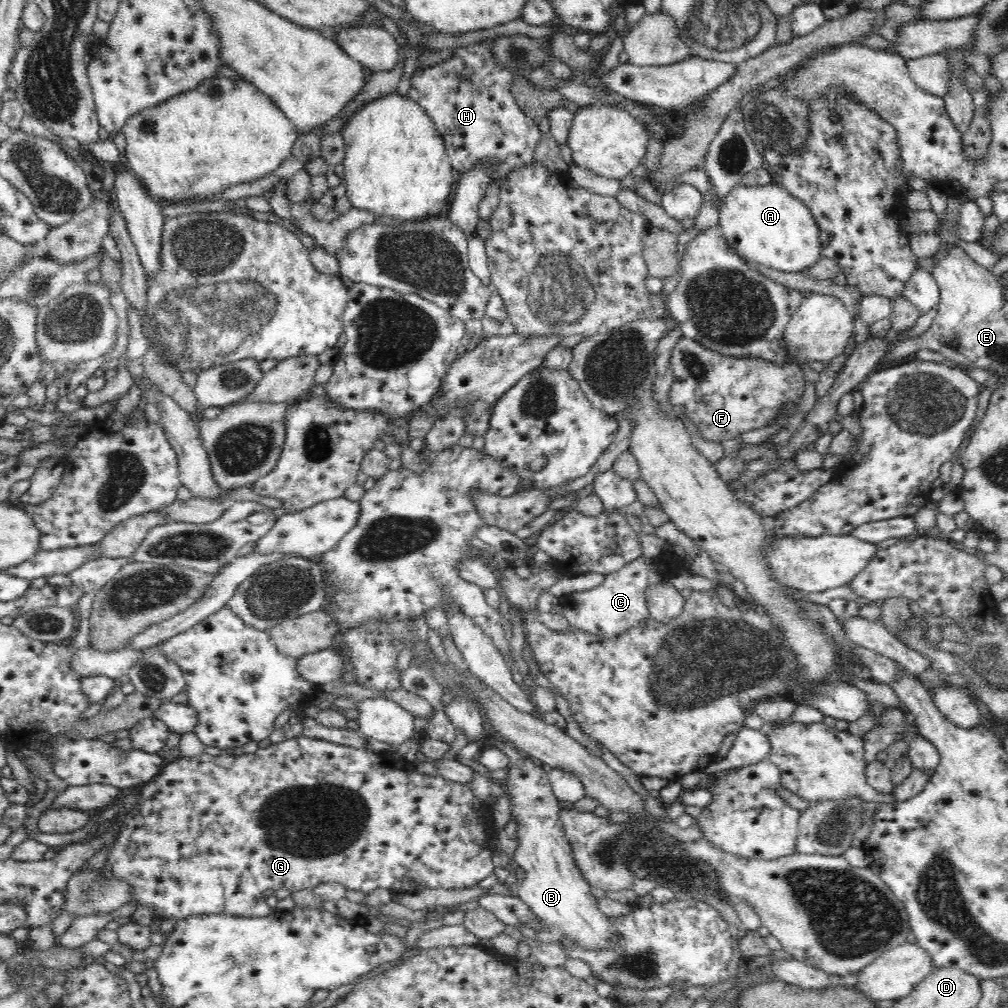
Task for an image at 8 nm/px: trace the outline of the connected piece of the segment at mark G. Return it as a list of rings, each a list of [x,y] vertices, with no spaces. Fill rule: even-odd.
[[[304,735],[297,736],[296,738],[285,739],[277,744],[272,743],[266,748],[258,749],[254,754],[244,753],[236,756],[221,753],[218,756],[211,756],[210,754],[204,753],[200,754],[200,756],[194,756],[194,758],[179,756],[178,758],[167,761],[162,767],[162,770],[152,780],[150,780],[150,782],[145,783],[140,788],[141,800],[130,813],[124,816],[124,825],[119,830],[117,840],[111,847],[109,855],[107,856],[107,861],[103,866],[103,868],[105,868],[103,878],[121,878],[121,880],[125,880],[125,882],[131,886],[131,902],[142,906],[148,906],[148,908],[154,910],[157,918],[173,918],[176,921],[188,918],[188,916],[200,914],[223,914],[224,916],[268,916],[270,908],[266,905],[264,890],[270,890],[270,888],[275,891],[284,888],[291,892],[296,892],[297,890],[308,890],[308,888],[314,888],[320,884],[336,882],[338,884],[343,884],[348,890],[359,890],[368,895],[373,890],[376,890],[376,888],[386,888],[386,890],[389,890],[392,894],[404,894],[420,892],[426,888],[443,888],[450,890],[471,887],[477,885],[481,880],[484,880],[484,878],[488,878],[488,876],[493,873],[496,866],[495,858],[493,858],[493,842],[488,836],[488,832],[486,832],[484,826],[482,826],[482,823],[480,823],[484,816],[490,817],[491,812],[487,805],[474,796],[472,783],[473,782],[470,781],[467,783],[455,783],[438,774],[436,776],[426,775],[422,772],[416,771],[414,765],[404,762],[403,759],[396,758],[396,756],[391,753],[387,754],[386,752],[381,751],[374,752],[364,748],[352,748],[342,744],[334,744],[327,740],[308,738]]]

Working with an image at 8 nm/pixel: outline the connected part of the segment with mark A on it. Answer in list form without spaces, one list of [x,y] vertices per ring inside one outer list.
[[[777,184],[736,186],[719,206],[720,232],[749,262],[782,272],[804,272],[822,257],[821,232],[812,211]]]

